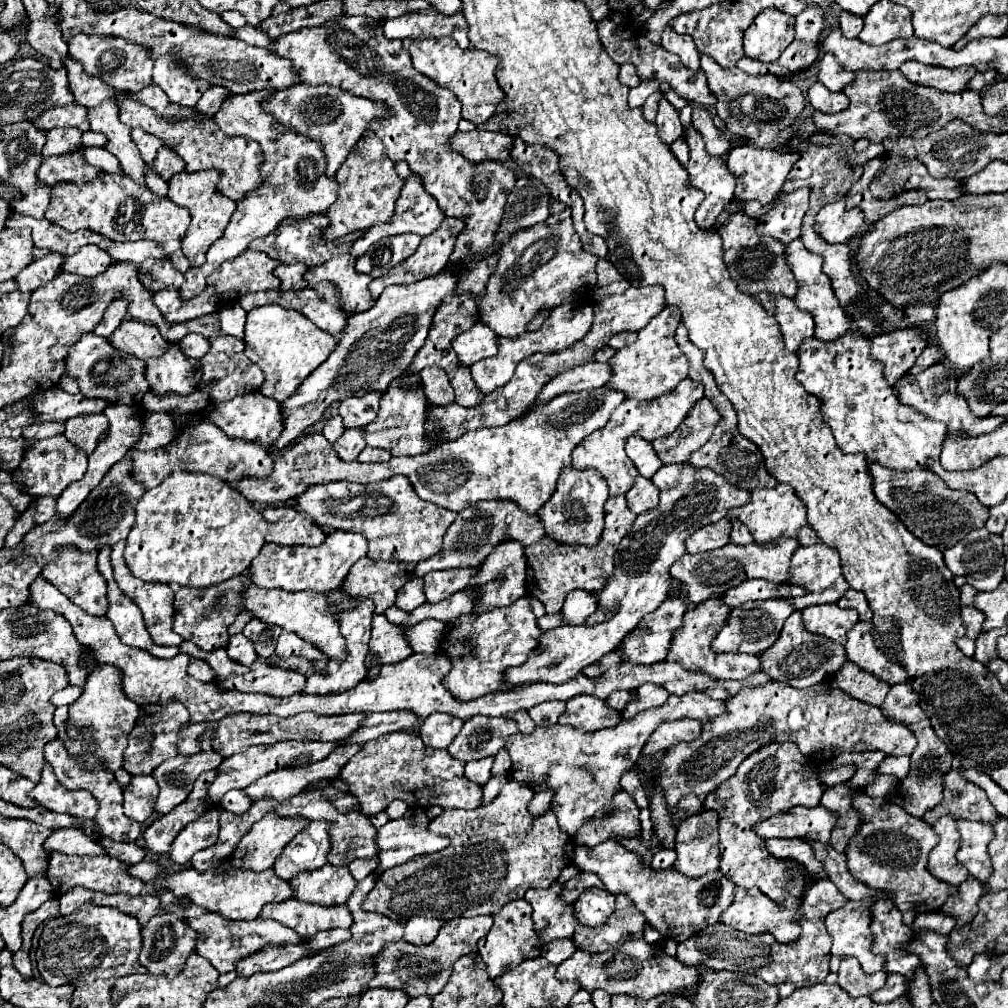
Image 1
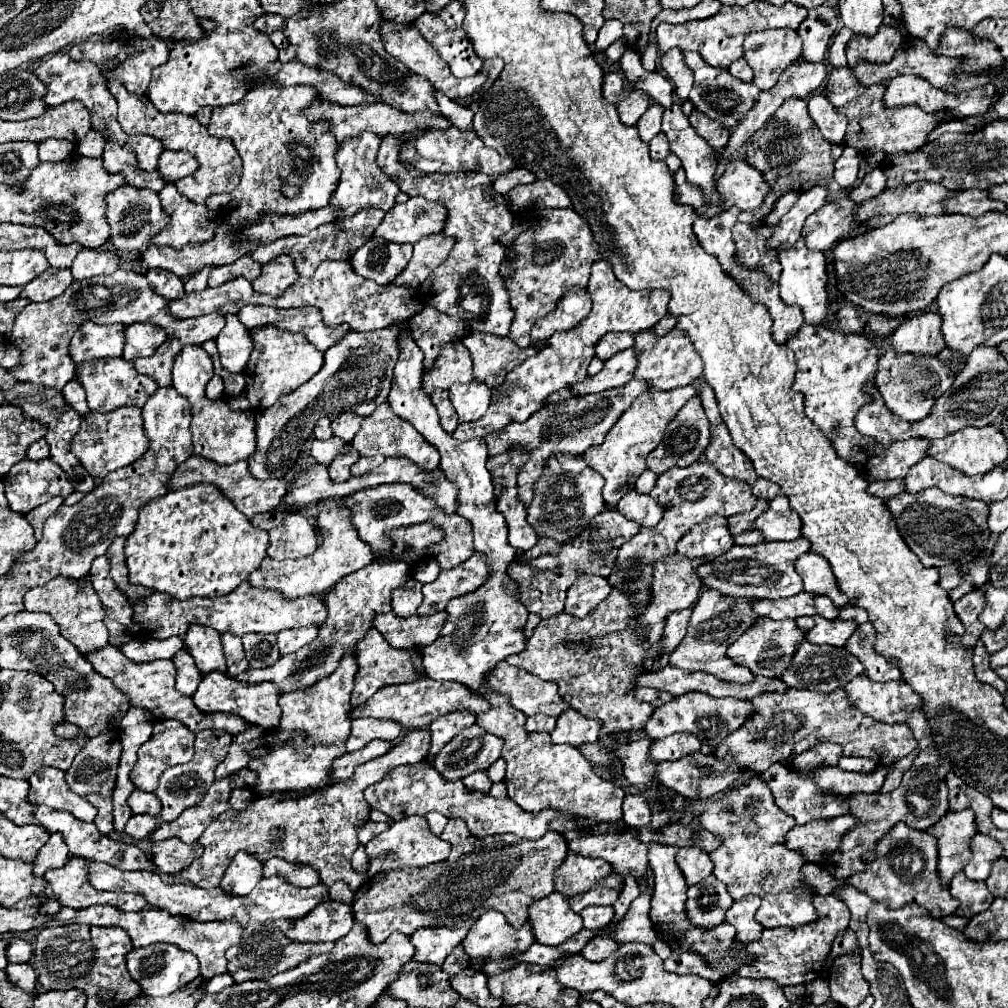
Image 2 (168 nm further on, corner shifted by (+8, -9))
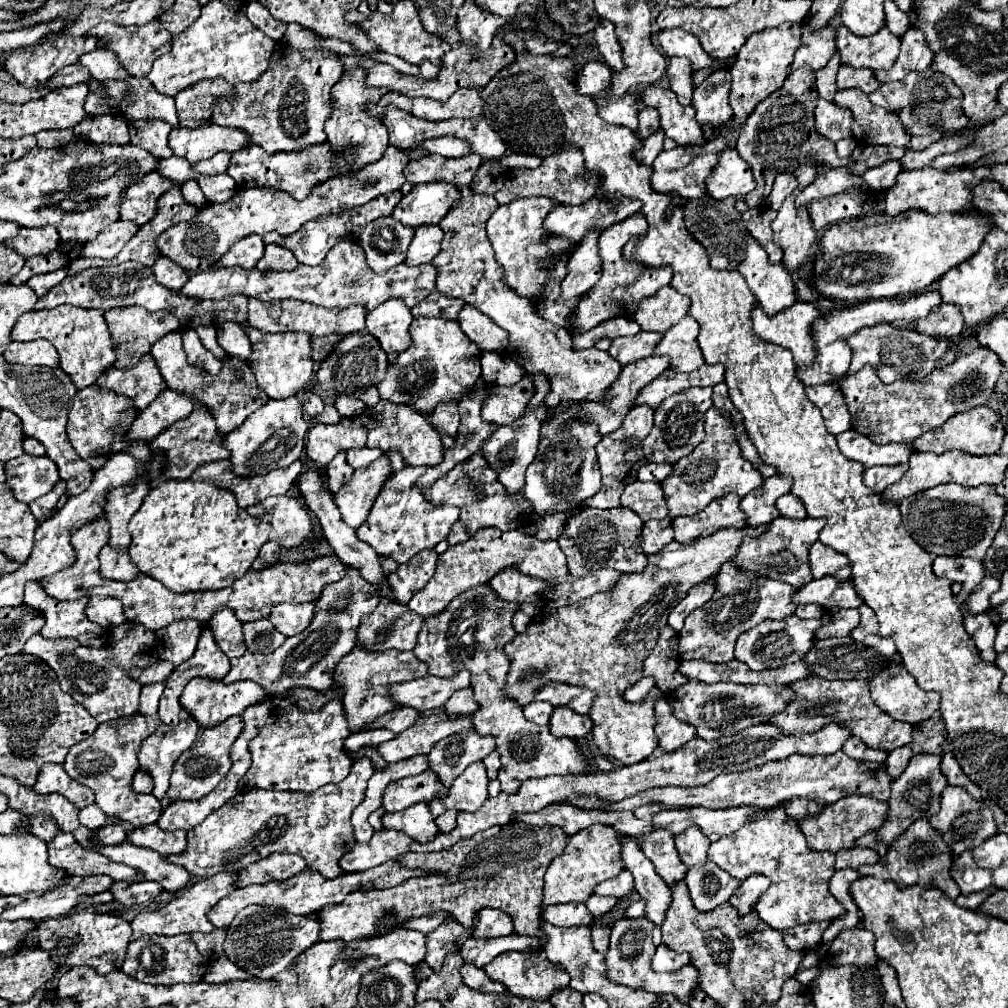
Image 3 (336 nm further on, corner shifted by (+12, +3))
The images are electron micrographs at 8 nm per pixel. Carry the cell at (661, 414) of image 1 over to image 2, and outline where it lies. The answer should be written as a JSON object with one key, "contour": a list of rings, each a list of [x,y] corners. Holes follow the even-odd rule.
{"contour":[[[684,386],[684,388],[670,390],[670,392],[662,392],[662,390],[656,390],[656,388],[646,390],[618,418],[614,428],[610,428],[610,432],[606,434],[604,444],[588,448],[584,452],[584,460],[588,462],[588,466],[594,468],[596,472],[600,472],[604,476],[604,480],[606,480],[606,484],[604,484],[604,500],[606,500],[608,506],[616,506],[618,500],[626,492],[634,490],[636,478],[646,470],[646,456],[650,454],[652,448],[656,448],[662,442],[664,426],[676,416],[676,412],[694,394],[698,394],[698,388],[694,388],[694,386]]]}

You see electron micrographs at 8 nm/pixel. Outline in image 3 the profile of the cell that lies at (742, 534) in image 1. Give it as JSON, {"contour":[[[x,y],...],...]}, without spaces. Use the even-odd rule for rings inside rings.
{"contour":[[[772,476],[766,478],[760,488],[750,492],[740,500],[740,510],[746,516],[746,524],[756,528],[770,524],[770,520],[778,518],[778,510],[774,508],[774,500],[786,492],[790,492],[792,480],[786,476]]]}

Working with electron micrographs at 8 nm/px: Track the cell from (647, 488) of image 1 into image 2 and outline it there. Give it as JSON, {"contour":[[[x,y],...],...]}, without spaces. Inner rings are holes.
{"contour":[[[630,490],[628,494],[622,496],[622,500],[618,502],[618,510],[626,518],[630,518],[646,528],[654,528],[664,516],[662,506],[654,498],[650,498],[646,494],[638,494],[636,490]]]}

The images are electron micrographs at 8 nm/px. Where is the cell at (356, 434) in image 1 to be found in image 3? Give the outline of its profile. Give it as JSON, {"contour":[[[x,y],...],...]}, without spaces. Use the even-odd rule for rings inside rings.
{"contour":[[[338,452],[334,456],[334,460],[326,466],[328,490],[338,492],[338,488],[342,488],[342,484],[346,484],[346,480],[350,480],[352,472],[354,472],[354,468],[350,464],[346,464],[346,452]]]}

